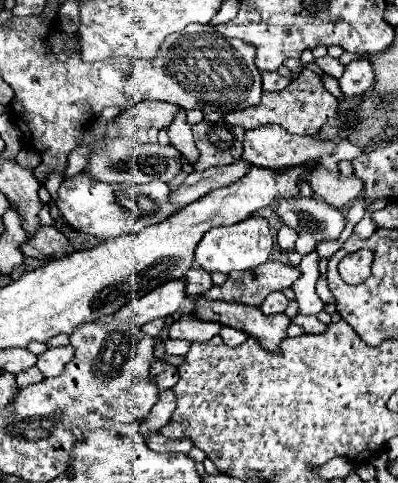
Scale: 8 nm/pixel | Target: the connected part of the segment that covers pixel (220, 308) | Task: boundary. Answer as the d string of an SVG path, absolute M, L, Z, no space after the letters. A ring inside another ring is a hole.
M197 296L193 302L193 316L199 320L213 320L231 328L239 328L249 336L255 336L267 350L277 348L291 322L285 314L267 316L259 310L259 306L211 300L205 296Z

